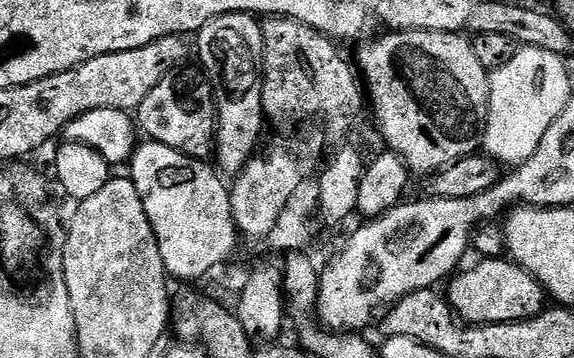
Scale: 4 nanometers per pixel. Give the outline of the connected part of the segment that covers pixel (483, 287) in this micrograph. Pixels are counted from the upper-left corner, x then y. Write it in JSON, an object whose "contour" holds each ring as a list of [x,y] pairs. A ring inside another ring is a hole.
{"contour":[[[484,258],[479,263],[469,272],[453,275],[446,284],[447,302],[465,324],[516,324],[545,311],[544,288],[521,264],[511,258]]]}

